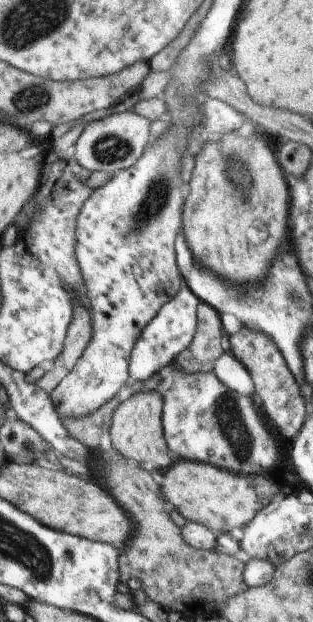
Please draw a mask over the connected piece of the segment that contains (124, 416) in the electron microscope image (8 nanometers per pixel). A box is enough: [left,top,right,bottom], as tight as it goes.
[109,392,176,473]

